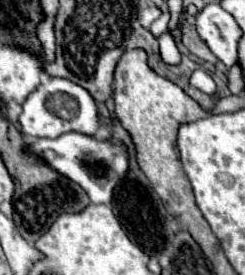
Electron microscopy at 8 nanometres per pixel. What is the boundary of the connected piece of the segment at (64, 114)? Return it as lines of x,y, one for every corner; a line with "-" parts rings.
49,78
39,84
39,88
35,88
35,92
31,92
29,98
23,102
19,124
21,134
29,138
55,138
65,132
83,132
87,136
97,136
99,132
95,100
85,88
65,78

